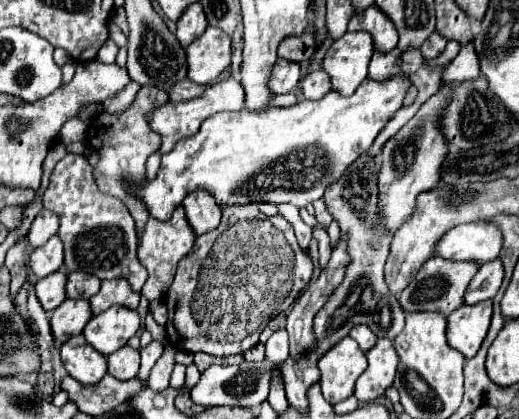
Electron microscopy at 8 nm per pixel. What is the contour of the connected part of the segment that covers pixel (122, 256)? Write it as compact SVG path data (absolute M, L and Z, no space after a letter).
M69 152L53 170L49 188L43 194L43 208L59 216L59 238L65 246L65 268L69 272L87 272L99 280L125 278L133 290L141 290L147 270L137 258L135 222L125 204L103 194L93 178L93 166L83 154Z

